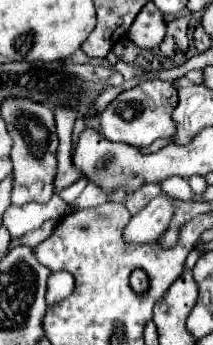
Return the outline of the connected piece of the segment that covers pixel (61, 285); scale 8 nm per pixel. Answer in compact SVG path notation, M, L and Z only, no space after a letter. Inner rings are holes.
M53 272L47 280L47 304L55 304L57 300L65 300L73 292L73 276L69 272Z

